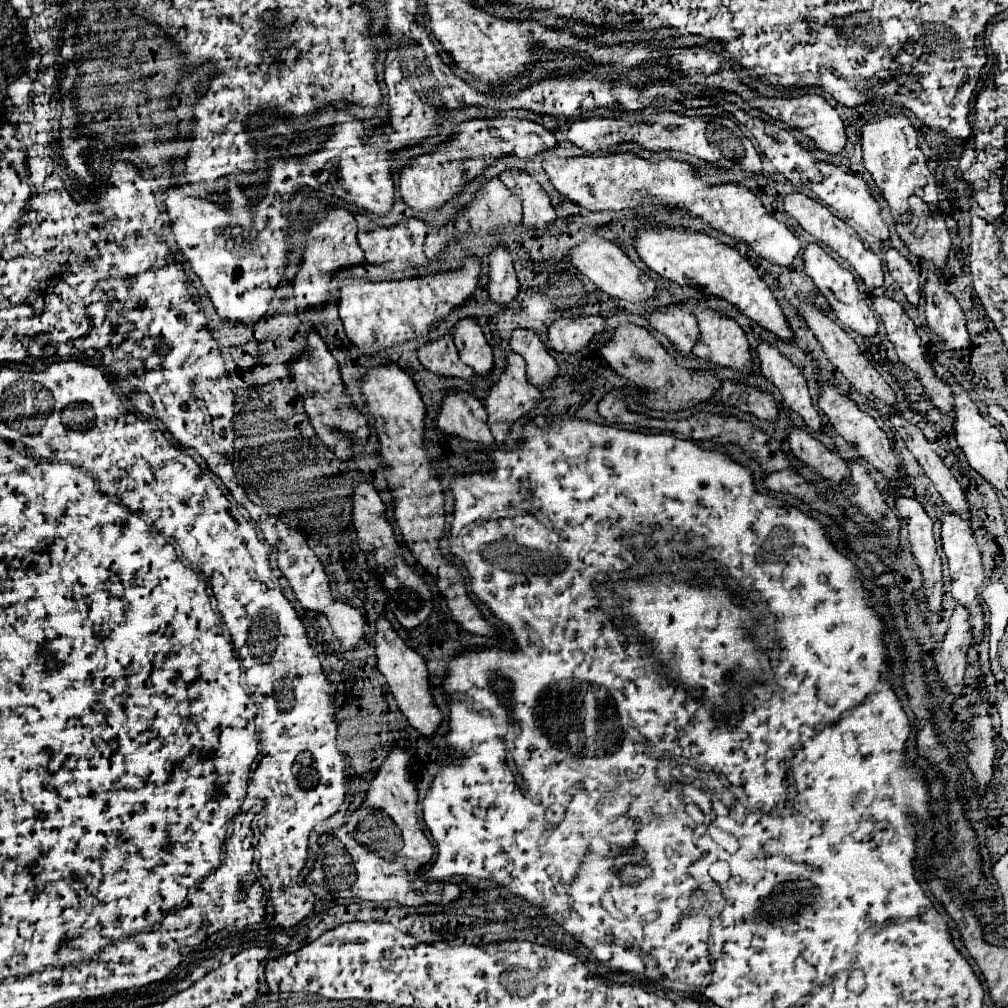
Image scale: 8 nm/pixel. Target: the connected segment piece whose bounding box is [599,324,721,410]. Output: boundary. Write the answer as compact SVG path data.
M621 324L615 328L613 336L599 346L601 356L607 364L629 382L637 384L649 392L647 404L657 410L683 410L697 402L709 400L713 392L721 386L719 376L713 370L687 370L679 368L677 360L655 340L655 336L637 324Z

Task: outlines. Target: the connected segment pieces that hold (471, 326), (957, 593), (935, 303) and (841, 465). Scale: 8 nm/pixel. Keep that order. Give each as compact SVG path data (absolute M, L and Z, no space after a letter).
M463 318L453 328L453 340L459 358L469 364L477 374L487 374L493 368L491 346L487 344L477 318Z
M947 512L941 518L941 538L943 538L943 552L949 560L949 572L951 572L951 594L955 600L967 608L971 608L971 628L975 630L975 640L981 642L983 634L983 610L979 604L979 590L985 586L985 574L983 574L983 564L981 564L981 550L975 540L975 532L971 528L969 520L963 520L959 514Z
M927 270L927 280L923 286L925 294L925 316L931 326L931 330L947 344L951 350L967 348L969 346L969 334L965 328L965 314L959 306L959 300L945 290L941 278Z
M791 426L787 430L787 440L793 454L803 460L803 464L813 466L819 472L819 478L839 484L843 478L849 476L847 462L839 456L839 452L829 450L823 442L813 438L811 432L801 430L799 426Z

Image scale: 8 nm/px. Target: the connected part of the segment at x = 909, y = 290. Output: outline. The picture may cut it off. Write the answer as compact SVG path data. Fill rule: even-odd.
M883 244L881 248L883 258L887 262L887 268L891 272L891 276L895 278L895 282L899 284L899 288L903 290L903 294L907 296L907 300L917 306L919 298L921 298L921 290L919 290L919 274L913 270L911 262L907 258L903 258L893 246Z

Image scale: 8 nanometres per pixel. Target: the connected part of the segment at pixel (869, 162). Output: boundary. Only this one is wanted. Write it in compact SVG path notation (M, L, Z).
M895 114L895 116L885 116L885 118L877 118L877 120L863 124L861 146L863 146L863 166L873 176L881 194L889 202L893 220L897 220L899 216L903 216L905 222L909 220L905 212L909 210L907 198L911 194L921 196L931 208L935 208L937 204L935 180L927 168L921 148L917 146L917 130L911 126L907 116Z

